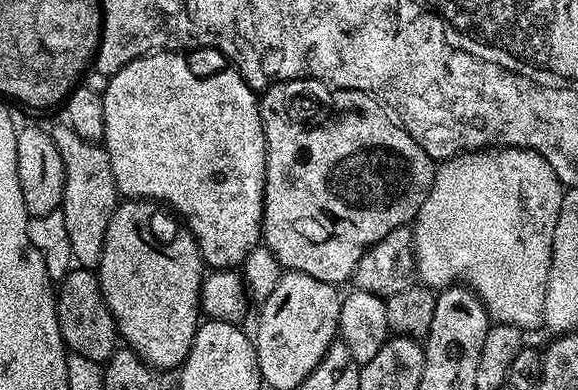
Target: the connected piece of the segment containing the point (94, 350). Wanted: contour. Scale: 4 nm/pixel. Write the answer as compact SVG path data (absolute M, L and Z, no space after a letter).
M73 267L56 290L55 310L63 345L74 356L105 363L119 345L118 329L100 290L98 274L90 269Z

